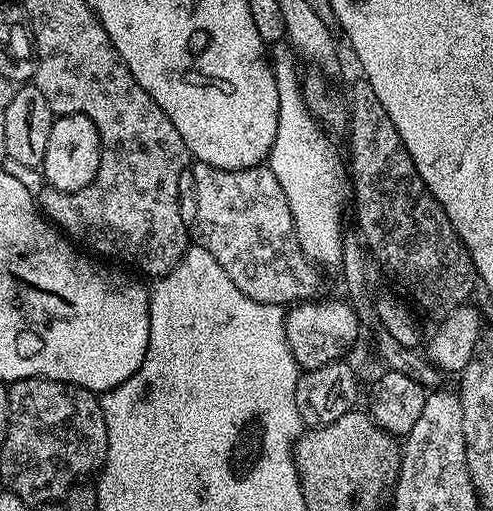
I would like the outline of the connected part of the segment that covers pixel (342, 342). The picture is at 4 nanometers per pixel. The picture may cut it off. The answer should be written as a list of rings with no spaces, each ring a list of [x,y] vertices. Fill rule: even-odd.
[[[305,301],[294,306],[288,312],[285,320],[287,341],[297,362],[297,366],[305,371],[314,371],[323,366],[344,360],[345,354],[353,347],[353,342],[359,335],[357,313],[352,303],[317,303],[318,301]]]

